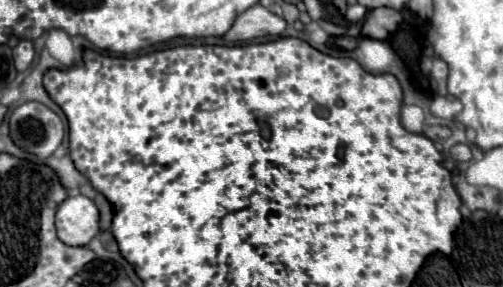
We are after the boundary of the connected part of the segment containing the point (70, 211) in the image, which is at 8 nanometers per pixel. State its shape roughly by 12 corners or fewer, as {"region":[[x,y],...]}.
{"region":[[83,194],[65,198],[55,214],[67,246],[99,234],[99,210]]}

